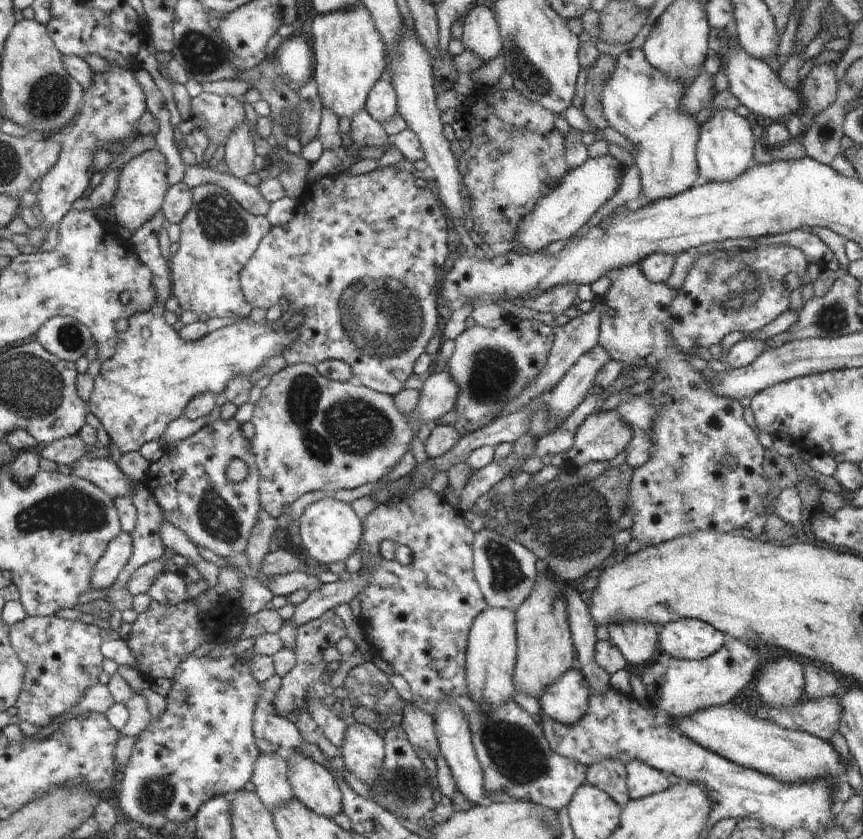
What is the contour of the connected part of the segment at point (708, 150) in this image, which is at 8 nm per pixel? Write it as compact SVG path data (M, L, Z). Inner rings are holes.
M712 109L710 118L699 126L696 159L700 179L708 183L729 181L755 167L753 147L756 139L757 137L753 135L747 118L736 114L735 110Z

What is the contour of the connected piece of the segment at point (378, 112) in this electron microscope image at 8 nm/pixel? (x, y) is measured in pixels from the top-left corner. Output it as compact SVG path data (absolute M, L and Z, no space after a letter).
M383 79L376 82L368 94L365 110L381 125L399 114L394 88Z

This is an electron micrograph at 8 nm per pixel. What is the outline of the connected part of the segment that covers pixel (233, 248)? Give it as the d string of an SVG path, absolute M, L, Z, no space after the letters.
M205 183L193 187L192 208L179 223L181 238L178 252L170 258L169 272L172 284L171 294L178 300L183 311L190 311L198 318L206 314L208 318L246 318L251 314L251 307L242 295L240 272L248 265L255 254L262 238L271 230L269 221L261 215L247 212L223 187Z

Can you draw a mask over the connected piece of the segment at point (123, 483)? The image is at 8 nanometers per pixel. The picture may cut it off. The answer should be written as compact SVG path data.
M88 453L72 465L71 474L76 474L80 478L88 478L92 484L96 484L112 499L118 496L124 496L124 498L133 496L129 482L119 470L117 463L106 458L90 458L89 460L87 455Z

